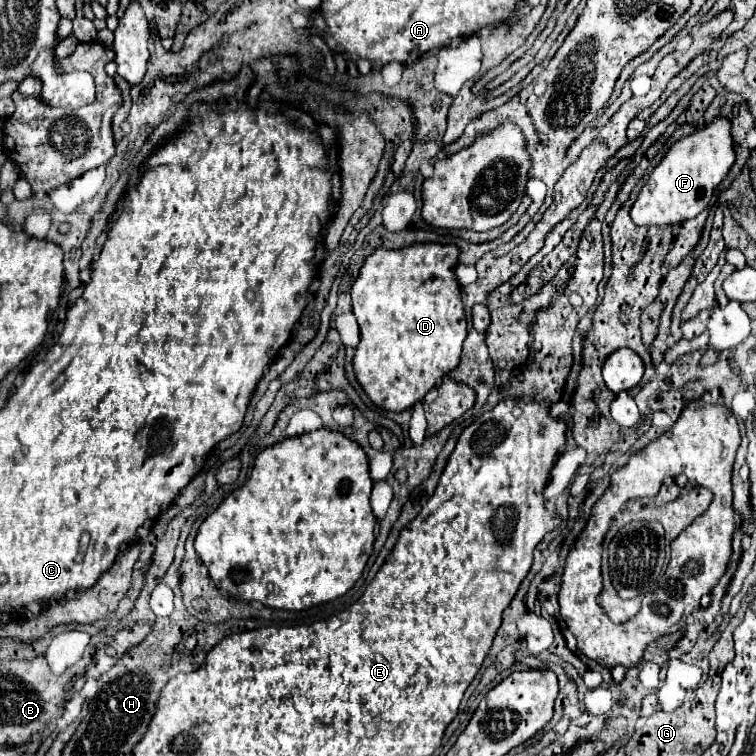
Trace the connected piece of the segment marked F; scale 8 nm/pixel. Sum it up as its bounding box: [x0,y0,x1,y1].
[631,117,735,225]

